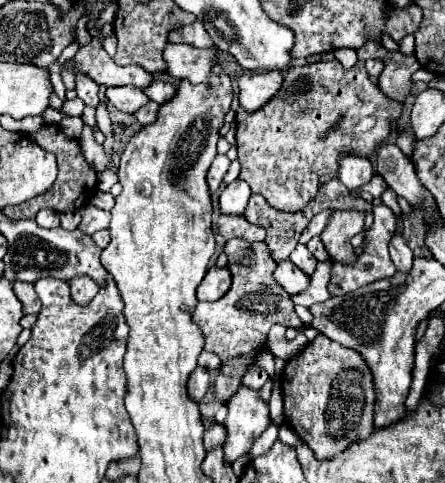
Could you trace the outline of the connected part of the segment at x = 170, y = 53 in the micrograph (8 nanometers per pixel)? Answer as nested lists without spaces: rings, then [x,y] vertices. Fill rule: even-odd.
[[[167,44],[163,50],[167,74],[171,78],[187,78],[191,84],[205,82],[215,64],[215,48],[189,48],[185,44]]]

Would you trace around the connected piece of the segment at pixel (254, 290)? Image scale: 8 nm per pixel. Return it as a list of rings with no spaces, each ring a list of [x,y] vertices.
[[[229,240],[225,244],[225,254],[229,256],[229,270],[233,276],[229,292],[215,302],[197,302],[193,312],[189,312],[205,336],[205,350],[217,354],[221,360],[229,360],[229,356],[241,356],[257,348],[257,344],[263,344],[273,324],[303,326],[293,310],[291,296],[281,292],[273,280],[277,262],[265,252],[265,242],[245,244],[243,240]]]

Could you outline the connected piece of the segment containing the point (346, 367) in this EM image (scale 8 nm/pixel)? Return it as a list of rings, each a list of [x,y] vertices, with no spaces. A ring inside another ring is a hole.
[[[317,336],[297,356],[289,358],[281,376],[285,420],[295,434],[313,450],[317,460],[341,454],[349,444],[363,442],[373,434],[375,388],[363,356],[351,348]]]

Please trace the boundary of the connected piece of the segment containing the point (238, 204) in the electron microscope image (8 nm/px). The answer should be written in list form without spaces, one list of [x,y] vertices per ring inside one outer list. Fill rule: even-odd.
[[[235,180],[229,186],[223,188],[221,196],[219,196],[219,210],[221,214],[229,214],[229,216],[239,216],[251,196],[251,188],[249,184],[245,184],[243,180]]]

